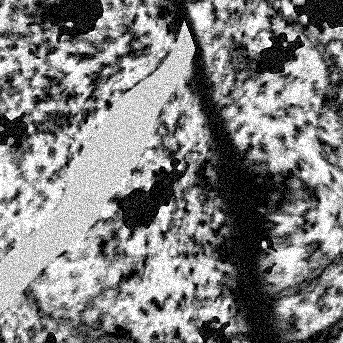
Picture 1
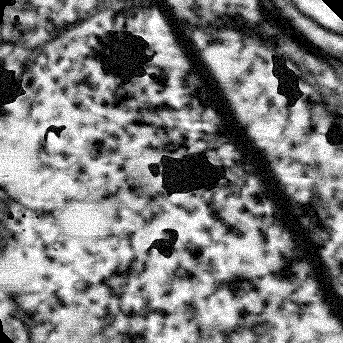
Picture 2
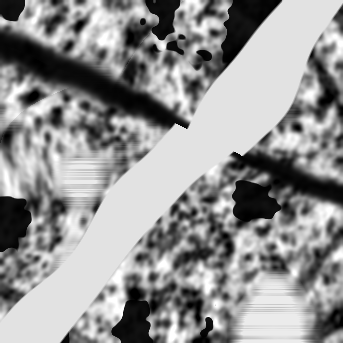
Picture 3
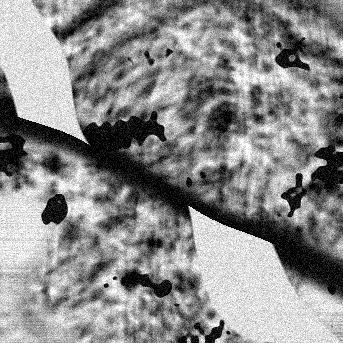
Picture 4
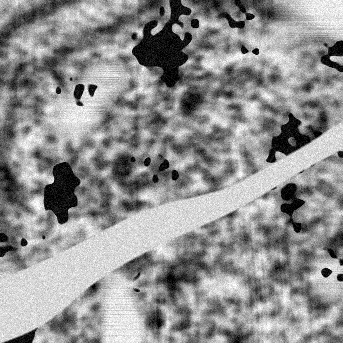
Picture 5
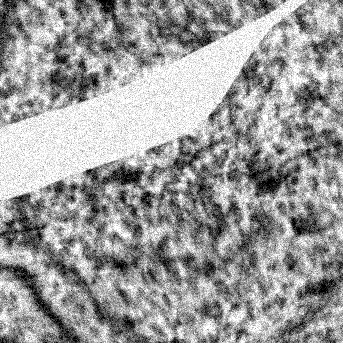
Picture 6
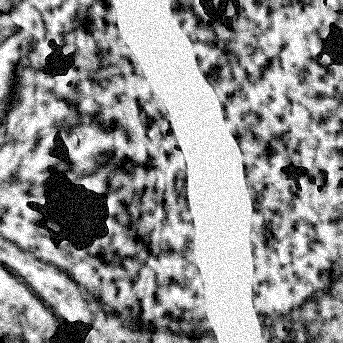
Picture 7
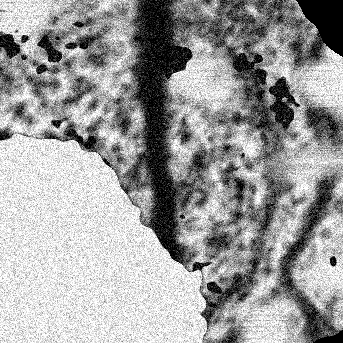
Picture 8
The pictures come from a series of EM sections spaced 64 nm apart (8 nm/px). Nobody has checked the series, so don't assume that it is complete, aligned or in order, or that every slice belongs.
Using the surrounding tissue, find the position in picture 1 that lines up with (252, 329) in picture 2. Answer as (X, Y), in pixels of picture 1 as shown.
(119, 3)

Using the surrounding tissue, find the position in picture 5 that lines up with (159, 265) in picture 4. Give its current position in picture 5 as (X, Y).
(186, 299)

